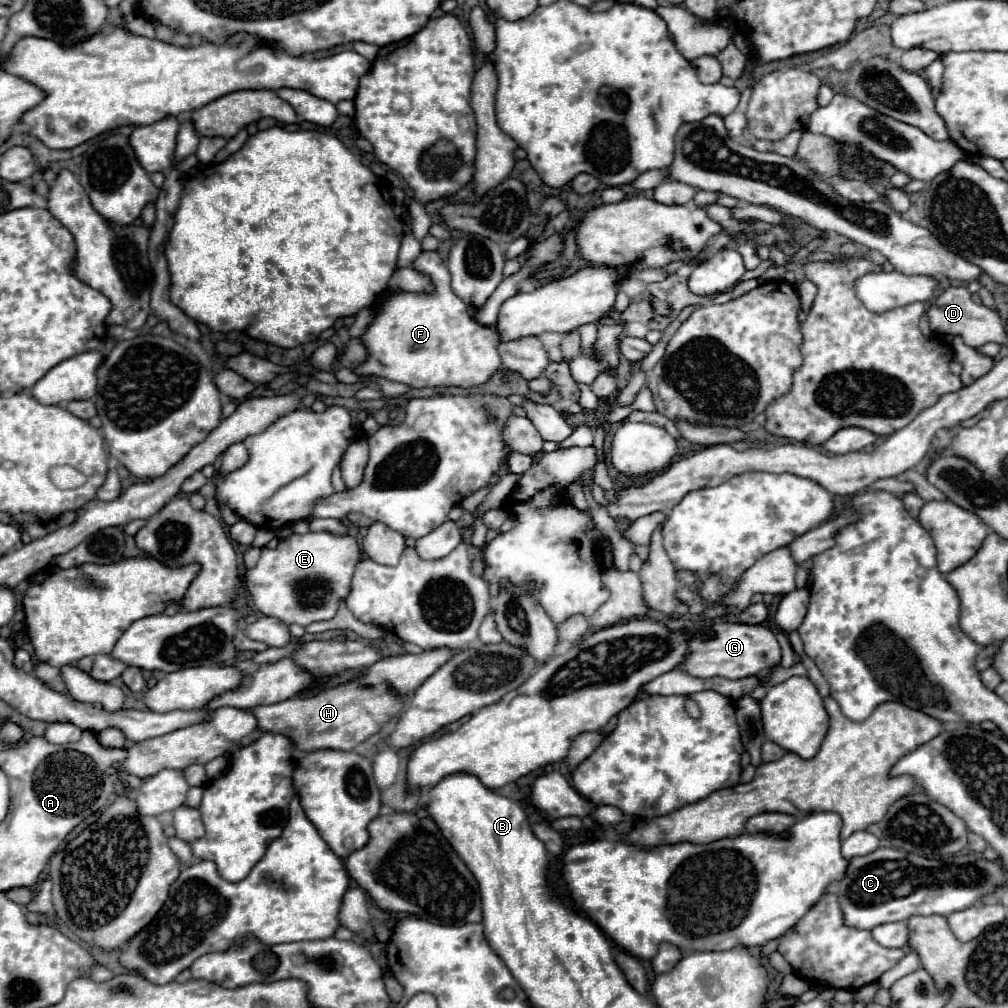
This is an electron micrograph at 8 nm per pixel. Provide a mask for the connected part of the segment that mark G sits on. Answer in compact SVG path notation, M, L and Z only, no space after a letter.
M666 620L670 628L688 628L688 630L698 630L704 626L710 626L714 630L714 636L704 636L704 634L694 634L690 640L690 658L682 666L688 674L698 676L698 678L746 678L752 674L760 674L764 670L772 670L774 666L780 666L782 650L780 644L774 636L774 632L766 624L730 624L730 622L700 622L694 624L690 620Z

